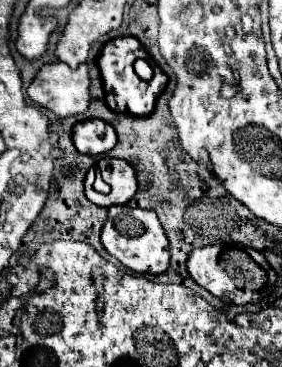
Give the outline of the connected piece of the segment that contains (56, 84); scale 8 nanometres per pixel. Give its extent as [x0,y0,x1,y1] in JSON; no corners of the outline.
[26,61,90,117]

